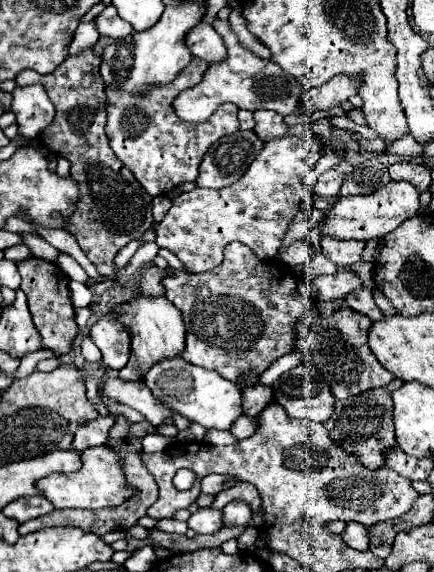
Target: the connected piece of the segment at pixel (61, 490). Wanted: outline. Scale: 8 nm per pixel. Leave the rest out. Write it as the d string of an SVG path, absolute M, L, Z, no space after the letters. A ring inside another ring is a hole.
M93 446L81 454L81 468L71 474L51 474L35 482L41 496L45 496L55 508L107 508L119 506L133 490L127 488L125 476L119 466L117 454L107 446Z

